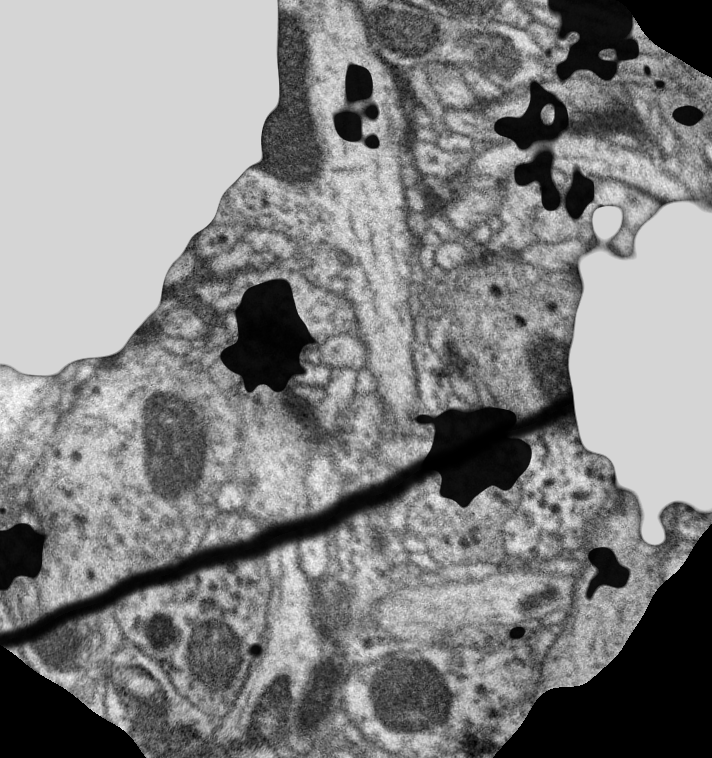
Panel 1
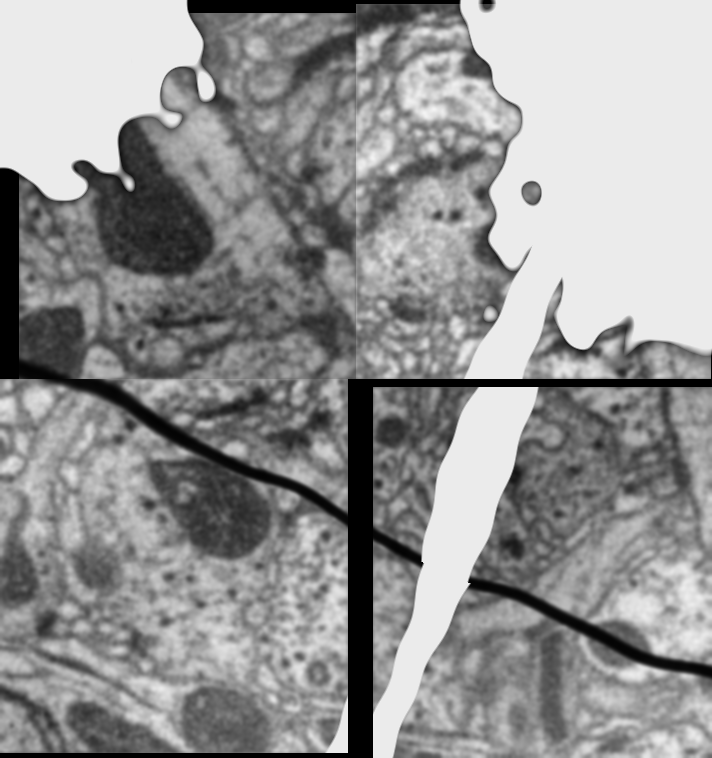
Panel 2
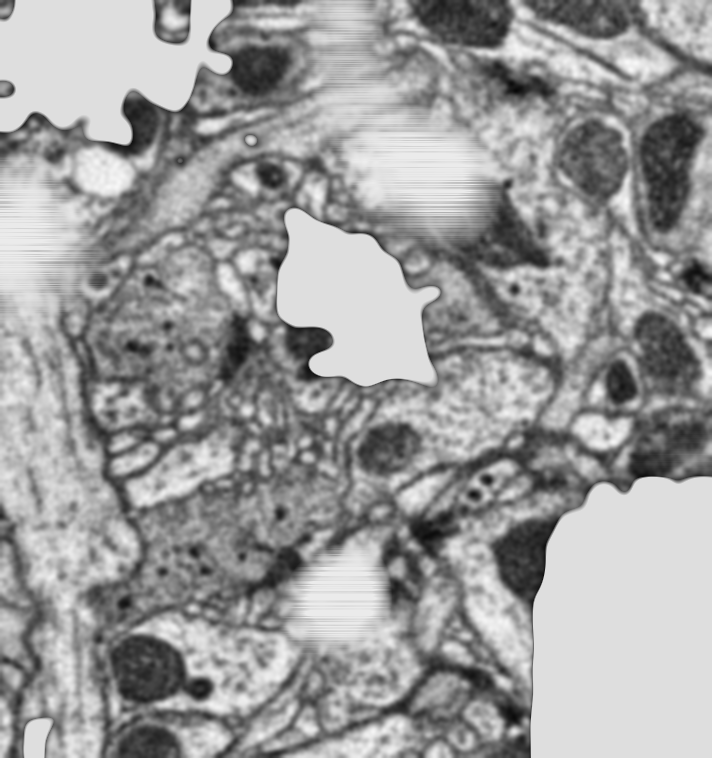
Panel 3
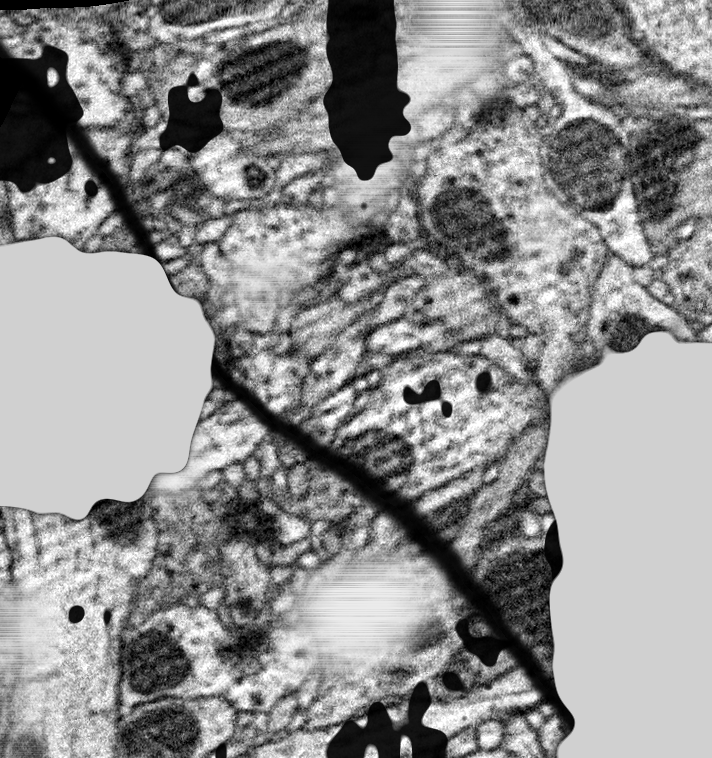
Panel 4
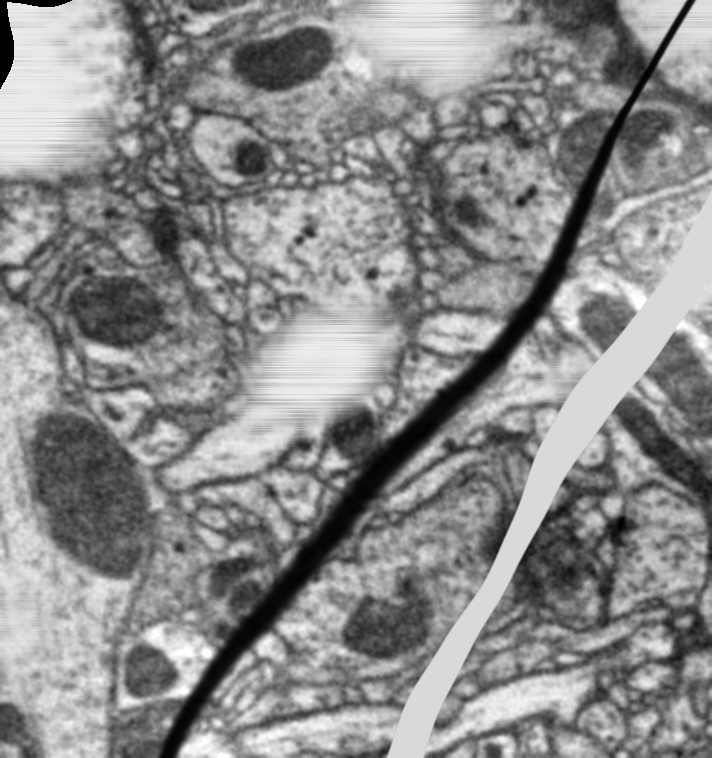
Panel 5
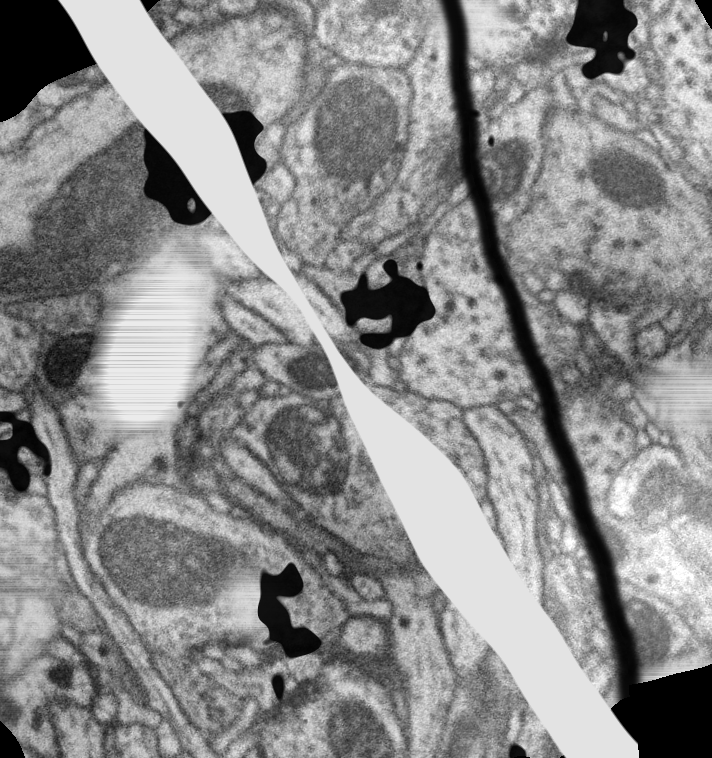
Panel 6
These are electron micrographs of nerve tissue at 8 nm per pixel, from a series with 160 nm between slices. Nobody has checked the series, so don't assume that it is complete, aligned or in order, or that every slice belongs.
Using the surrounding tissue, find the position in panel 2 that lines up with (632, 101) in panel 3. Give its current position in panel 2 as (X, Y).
(54, 631)

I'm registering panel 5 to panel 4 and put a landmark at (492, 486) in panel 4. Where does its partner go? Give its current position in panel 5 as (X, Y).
(478, 444)

